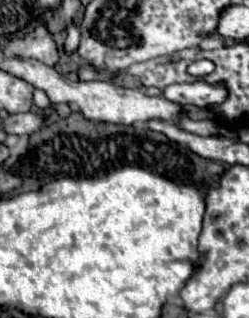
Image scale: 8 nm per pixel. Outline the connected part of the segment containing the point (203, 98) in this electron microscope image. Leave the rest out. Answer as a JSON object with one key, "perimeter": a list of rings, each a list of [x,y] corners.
{"perimeter":[[[202,81],[196,83],[176,83],[162,89],[162,97],[178,103],[178,105],[198,105],[206,107],[212,103],[220,103],[226,95],[224,85],[208,85]]]}

